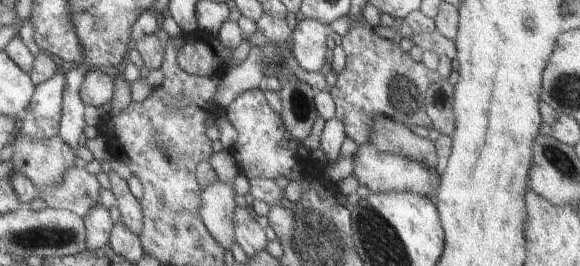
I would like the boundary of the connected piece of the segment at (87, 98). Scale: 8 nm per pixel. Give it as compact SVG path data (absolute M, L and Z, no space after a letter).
M100 68L90 69L85 73L79 87L79 98L83 105L98 107L113 96L113 80L111 72Z

